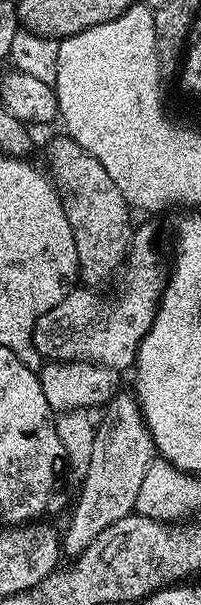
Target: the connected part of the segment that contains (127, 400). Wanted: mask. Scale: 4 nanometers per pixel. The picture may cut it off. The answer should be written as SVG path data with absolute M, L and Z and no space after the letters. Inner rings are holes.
M131 393L120 394L104 410L96 422L94 449L86 476L79 483L80 496L68 518L68 527L62 530L62 550L65 555L79 556L94 544L94 536L122 520L122 516L136 509L138 492L146 480L146 472L154 461L154 447L148 425L140 411L140 403Z

